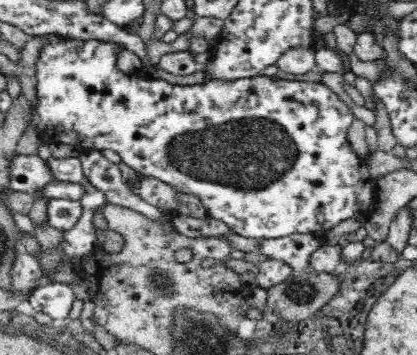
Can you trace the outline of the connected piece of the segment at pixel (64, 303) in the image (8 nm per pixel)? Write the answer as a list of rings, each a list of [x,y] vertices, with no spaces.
[[[51,281],[39,285],[27,299],[35,310],[47,313],[56,324],[61,324],[71,311],[75,294],[69,284]]]

